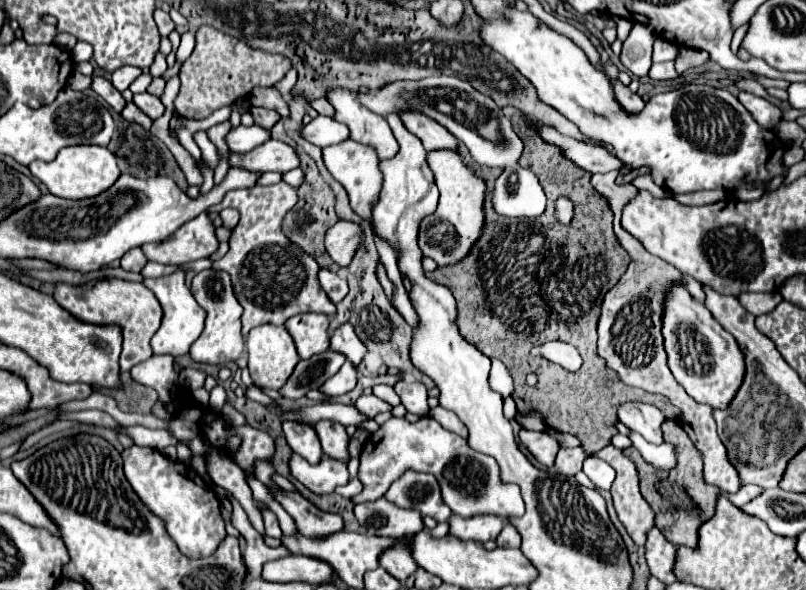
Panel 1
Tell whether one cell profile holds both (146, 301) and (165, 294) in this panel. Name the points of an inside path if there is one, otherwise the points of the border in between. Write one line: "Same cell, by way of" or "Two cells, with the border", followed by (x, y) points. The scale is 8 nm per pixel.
Two cells, with the border (142, 284), (154, 293), (156, 300), (158, 300), (163, 310), (160, 327), (152, 336), (150, 342), (153, 354)

